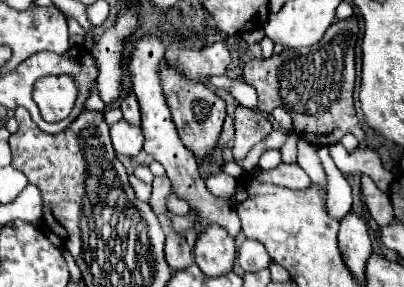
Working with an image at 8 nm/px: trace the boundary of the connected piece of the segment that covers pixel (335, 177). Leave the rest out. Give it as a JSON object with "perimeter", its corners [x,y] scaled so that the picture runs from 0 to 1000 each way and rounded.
{"perimeter":[[[807,509],[785,519],[792,564],[807,599],[807,634],[812,634],[812,746],[827,753],[832,767],[847,767],[847,753],[871,725],[871,655],[851,606],[832,585],[827,557],[817,551],[817,530]]]}

